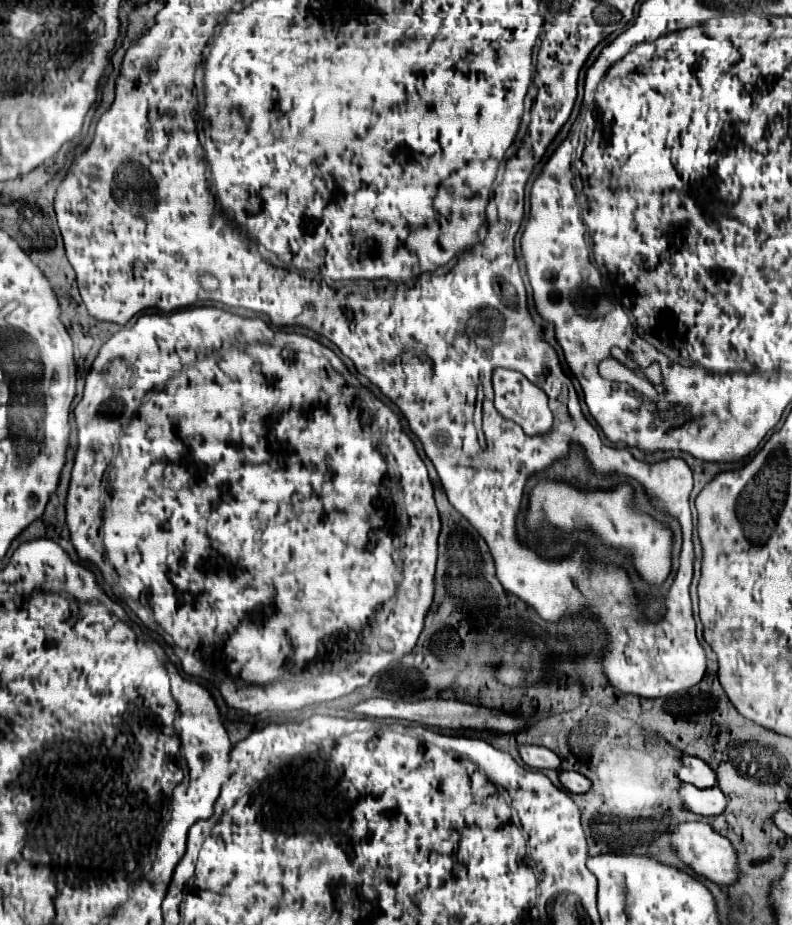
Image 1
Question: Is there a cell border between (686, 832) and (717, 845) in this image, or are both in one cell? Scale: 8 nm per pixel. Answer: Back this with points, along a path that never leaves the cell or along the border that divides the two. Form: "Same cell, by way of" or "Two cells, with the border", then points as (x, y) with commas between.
Same cell, by way of (715, 843)

